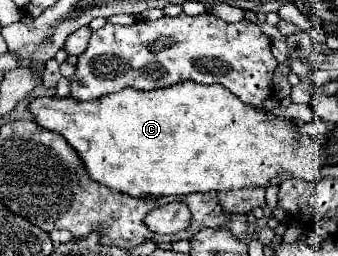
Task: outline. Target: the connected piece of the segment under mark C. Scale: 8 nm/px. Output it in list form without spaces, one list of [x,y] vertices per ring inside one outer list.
[[[180,81],[166,89],[152,91],[122,89],[84,103],[76,103],[72,97],[40,97],[30,103],[30,111],[36,123],[60,133],[76,149],[92,179],[132,197],[234,191],[246,187],[266,189],[268,185],[280,185],[292,177],[310,177],[310,181],[320,177],[320,167],[314,159],[316,141],[308,135],[300,135],[294,119],[276,117],[264,109],[250,107],[220,85]]]

